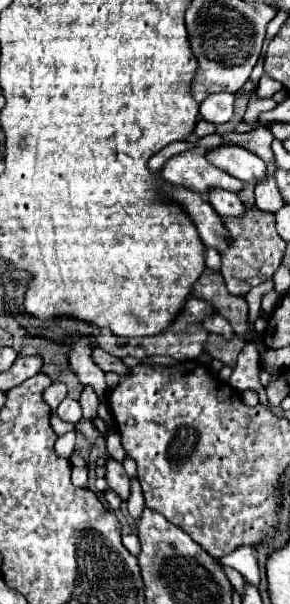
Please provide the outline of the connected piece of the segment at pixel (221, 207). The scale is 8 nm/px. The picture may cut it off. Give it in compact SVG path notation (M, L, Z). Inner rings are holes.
M213 187L207 191L207 199L219 215L243 215L243 203L231 191L221 187Z

